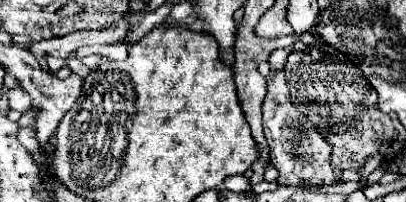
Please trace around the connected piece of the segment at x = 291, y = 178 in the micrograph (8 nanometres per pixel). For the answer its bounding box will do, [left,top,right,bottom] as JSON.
[263,72,341,186]

